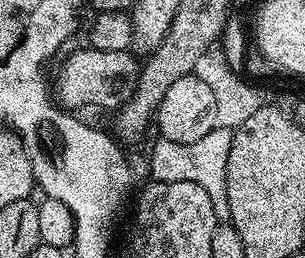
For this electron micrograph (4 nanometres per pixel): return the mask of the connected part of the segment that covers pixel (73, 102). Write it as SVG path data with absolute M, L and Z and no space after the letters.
M92 47L77 49L61 65L55 77L56 104L70 110L81 111L84 105L116 111L133 98L137 90L139 61L129 51L99 51Z

